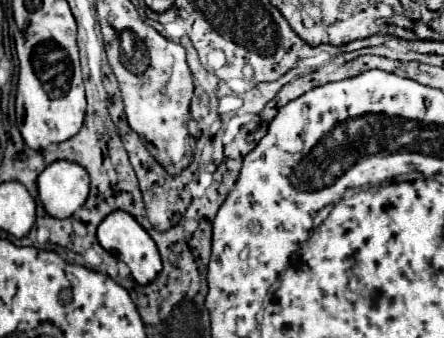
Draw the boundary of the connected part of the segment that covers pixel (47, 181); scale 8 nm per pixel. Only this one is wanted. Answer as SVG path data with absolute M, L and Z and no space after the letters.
M71 161L51 163L37 179L39 199L55 219L71 217L89 197L87 171Z

